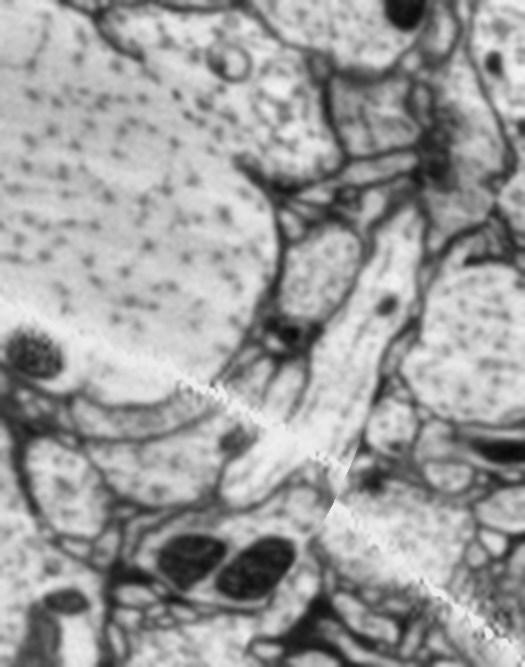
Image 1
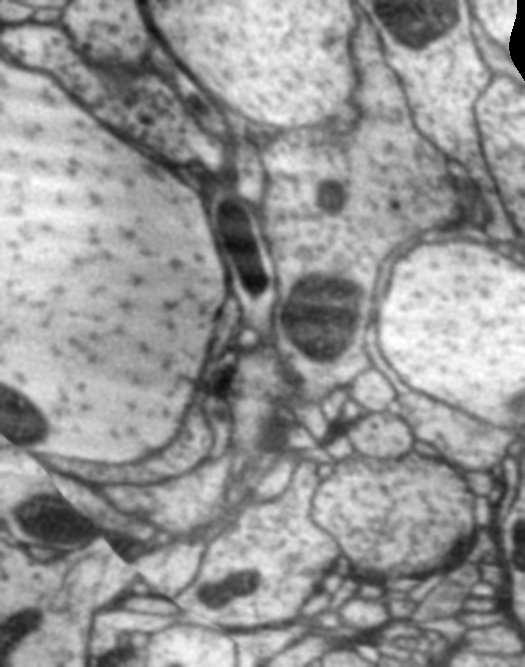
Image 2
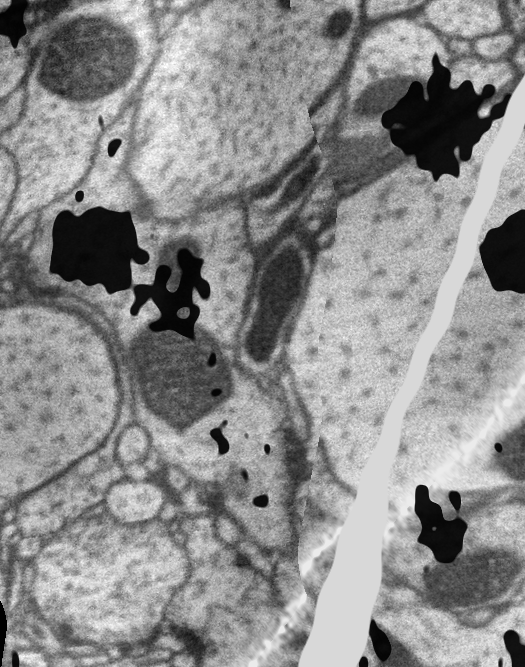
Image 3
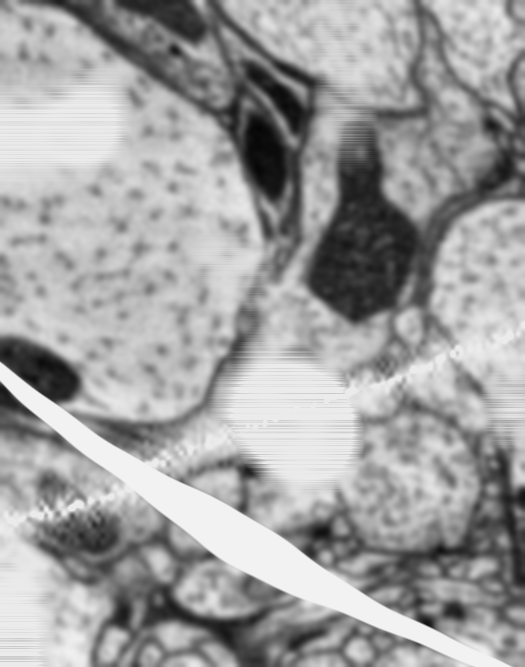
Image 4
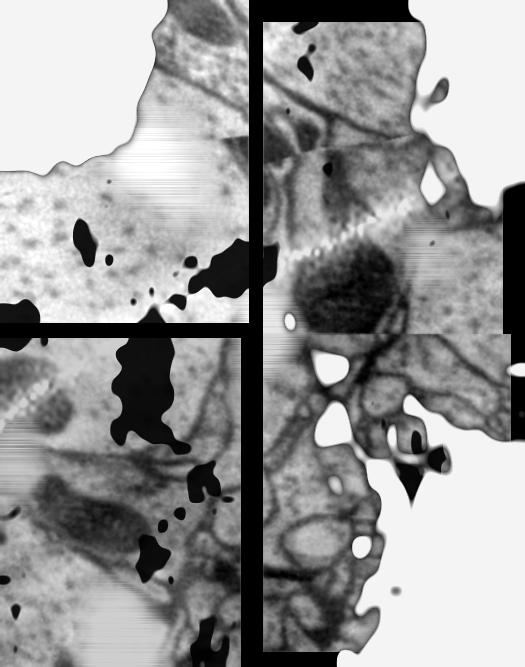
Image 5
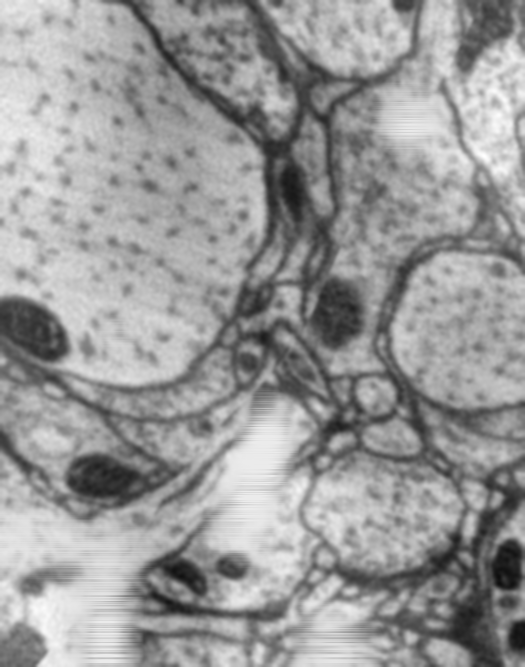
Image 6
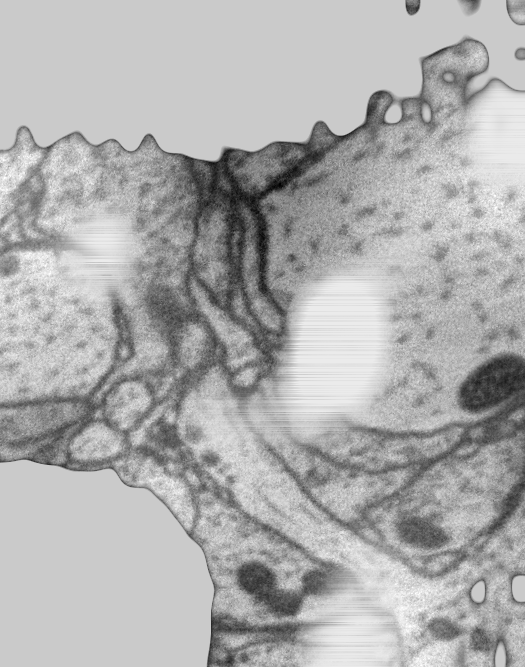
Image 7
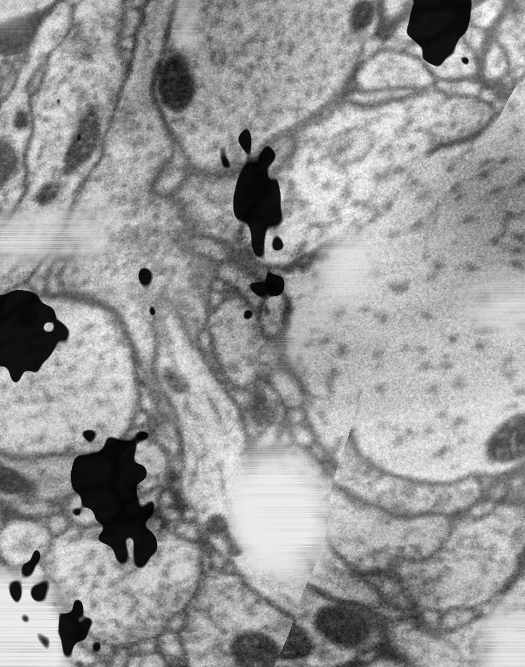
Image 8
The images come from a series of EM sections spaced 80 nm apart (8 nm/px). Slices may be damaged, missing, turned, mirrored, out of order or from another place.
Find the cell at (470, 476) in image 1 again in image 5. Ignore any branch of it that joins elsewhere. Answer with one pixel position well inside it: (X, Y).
(381, 395)

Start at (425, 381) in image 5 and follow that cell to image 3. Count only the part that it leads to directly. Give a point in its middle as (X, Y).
(66, 499)

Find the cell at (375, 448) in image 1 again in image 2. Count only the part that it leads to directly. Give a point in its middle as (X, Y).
(370, 390)

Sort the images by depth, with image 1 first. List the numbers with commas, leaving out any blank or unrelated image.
1, 8, 7, 6, 2, 3, 4, 5

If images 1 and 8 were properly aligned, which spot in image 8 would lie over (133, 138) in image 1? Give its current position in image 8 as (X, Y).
(454, 201)

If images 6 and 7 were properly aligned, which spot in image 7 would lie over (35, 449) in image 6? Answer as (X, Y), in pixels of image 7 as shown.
(483, 506)

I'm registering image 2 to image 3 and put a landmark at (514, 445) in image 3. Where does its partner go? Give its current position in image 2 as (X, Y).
(33, 416)

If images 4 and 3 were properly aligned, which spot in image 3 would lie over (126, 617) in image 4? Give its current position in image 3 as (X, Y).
(412, 663)

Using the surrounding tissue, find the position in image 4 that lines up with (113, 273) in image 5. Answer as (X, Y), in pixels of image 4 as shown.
(100, 278)

